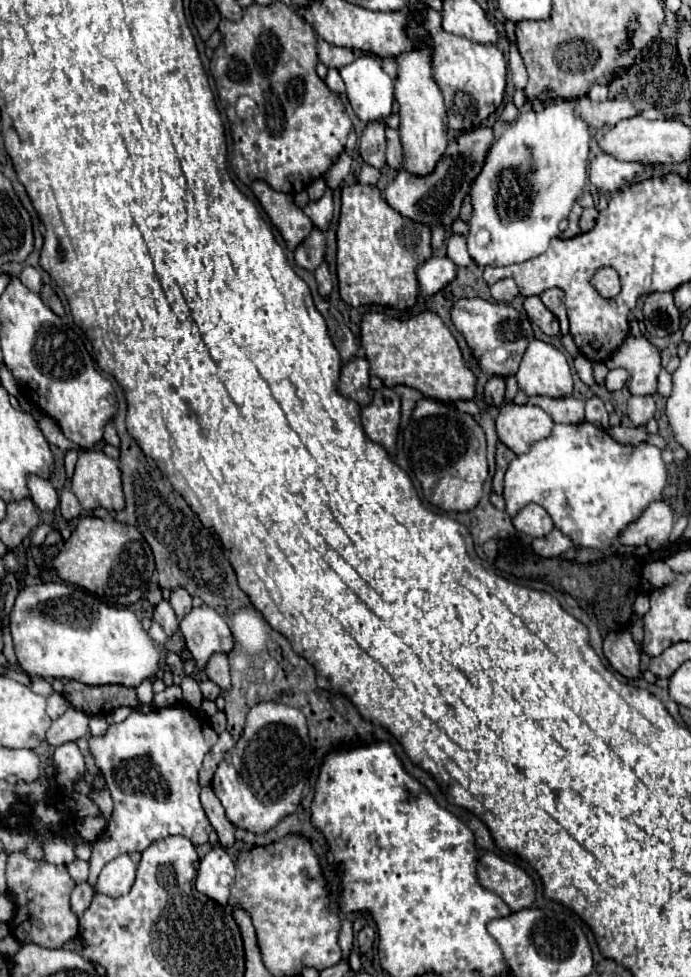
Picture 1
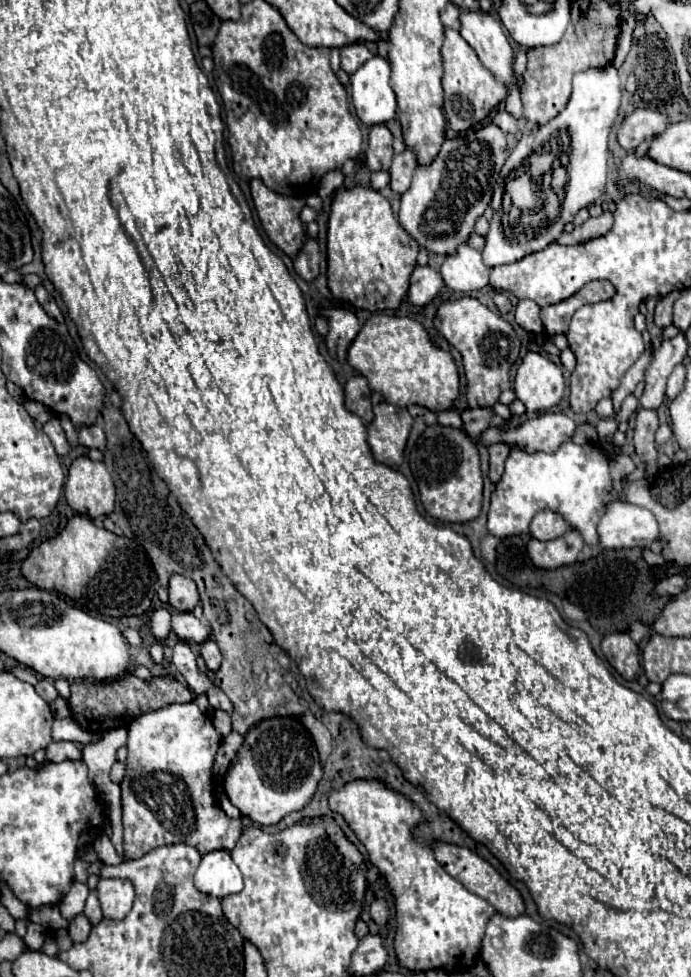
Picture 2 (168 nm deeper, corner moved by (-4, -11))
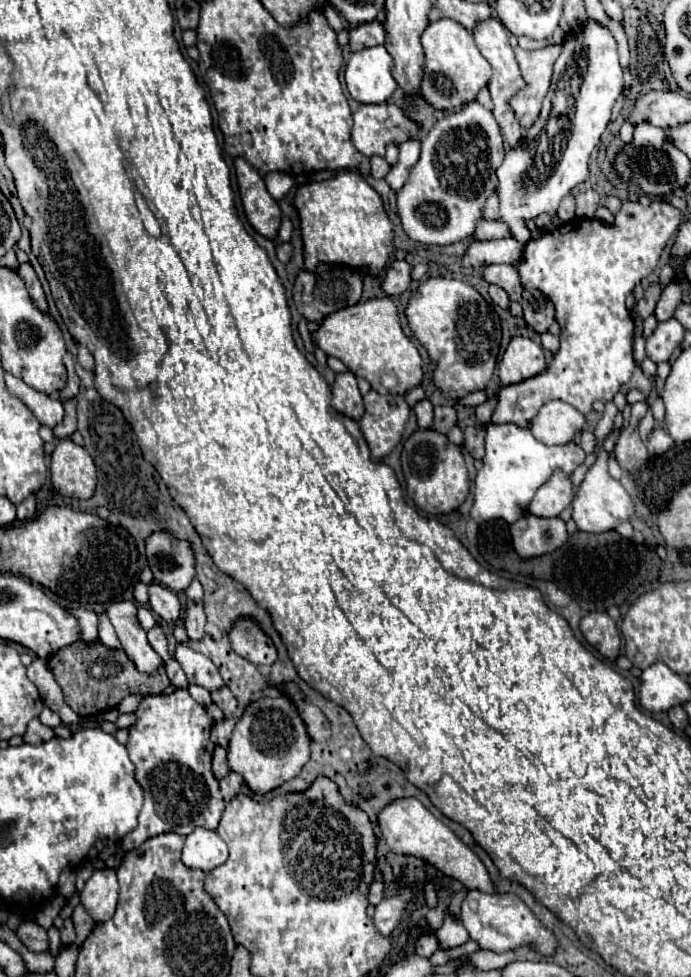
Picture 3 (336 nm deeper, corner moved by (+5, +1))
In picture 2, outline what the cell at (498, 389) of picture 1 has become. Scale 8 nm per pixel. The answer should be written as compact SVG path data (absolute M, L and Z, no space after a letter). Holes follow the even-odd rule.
M466 409L466 411L462 411L460 417L462 417L462 423L464 423L462 431L468 437L476 439L488 427L488 423L492 419L492 411L490 409Z

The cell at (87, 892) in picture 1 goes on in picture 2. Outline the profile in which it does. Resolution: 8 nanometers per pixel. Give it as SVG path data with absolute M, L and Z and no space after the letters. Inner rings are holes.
M78 915L78 917L74 917L72 921L70 921L70 927L68 927L68 933L70 933L70 937L72 937L72 941L74 943L82 943L88 935L90 935L90 923L88 923L88 919L84 917L84 915Z

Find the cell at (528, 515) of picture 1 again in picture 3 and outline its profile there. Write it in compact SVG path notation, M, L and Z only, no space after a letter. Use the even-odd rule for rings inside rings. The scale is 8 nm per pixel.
M557 471L543 487L537 489L529 513L537 517L559 517L559 513L573 501L571 479Z

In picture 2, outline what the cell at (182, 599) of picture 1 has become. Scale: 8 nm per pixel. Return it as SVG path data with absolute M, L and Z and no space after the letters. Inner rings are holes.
M178 573L170 575L168 595L170 595L170 605L176 611L192 611L200 603L196 583L186 575L178 575Z

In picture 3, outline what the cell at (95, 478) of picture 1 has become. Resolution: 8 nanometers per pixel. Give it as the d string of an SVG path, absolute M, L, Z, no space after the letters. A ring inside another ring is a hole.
M61 439L51 455L53 487L75 499L91 499L97 487L97 469L91 455L71 439Z

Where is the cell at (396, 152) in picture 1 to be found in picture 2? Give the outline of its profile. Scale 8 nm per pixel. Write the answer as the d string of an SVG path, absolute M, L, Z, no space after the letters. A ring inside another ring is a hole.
M406 149L404 153L394 157L392 167L390 167L390 177L392 177L390 187L392 187L394 193L402 195L402 193L408 191L416 167L418 167L418 159L416 159L416 155L410 149Z

